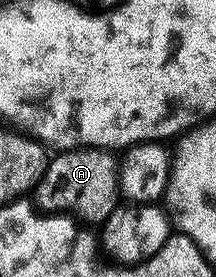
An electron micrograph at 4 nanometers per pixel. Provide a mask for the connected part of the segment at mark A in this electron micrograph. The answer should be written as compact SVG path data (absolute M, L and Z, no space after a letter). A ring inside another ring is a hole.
M79 148L55 153L47 161L44 176L32 191L34 206L47 214L73 216L82 224L106 222L120 202L118 166L114 158L115 155L105 148Z

